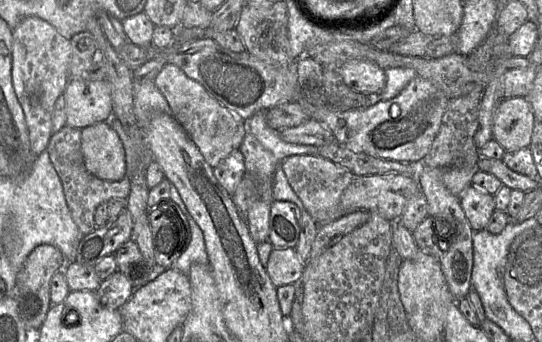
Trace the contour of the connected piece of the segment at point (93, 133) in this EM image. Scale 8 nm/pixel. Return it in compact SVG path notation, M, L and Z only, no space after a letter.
M109 122L81 129L81 149L86 169L97 178L119 181L127 175L123 143Z

